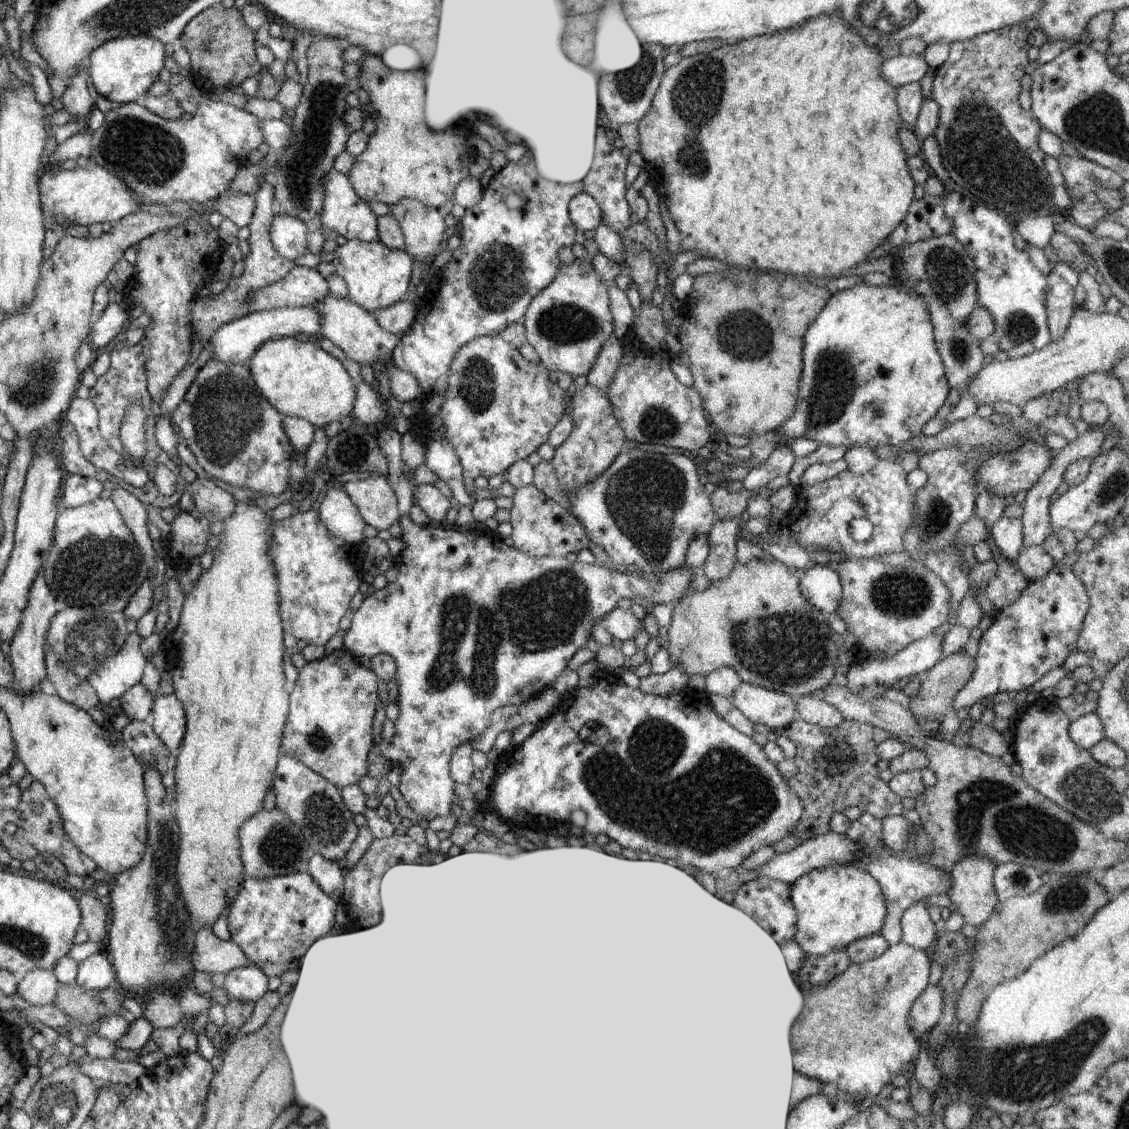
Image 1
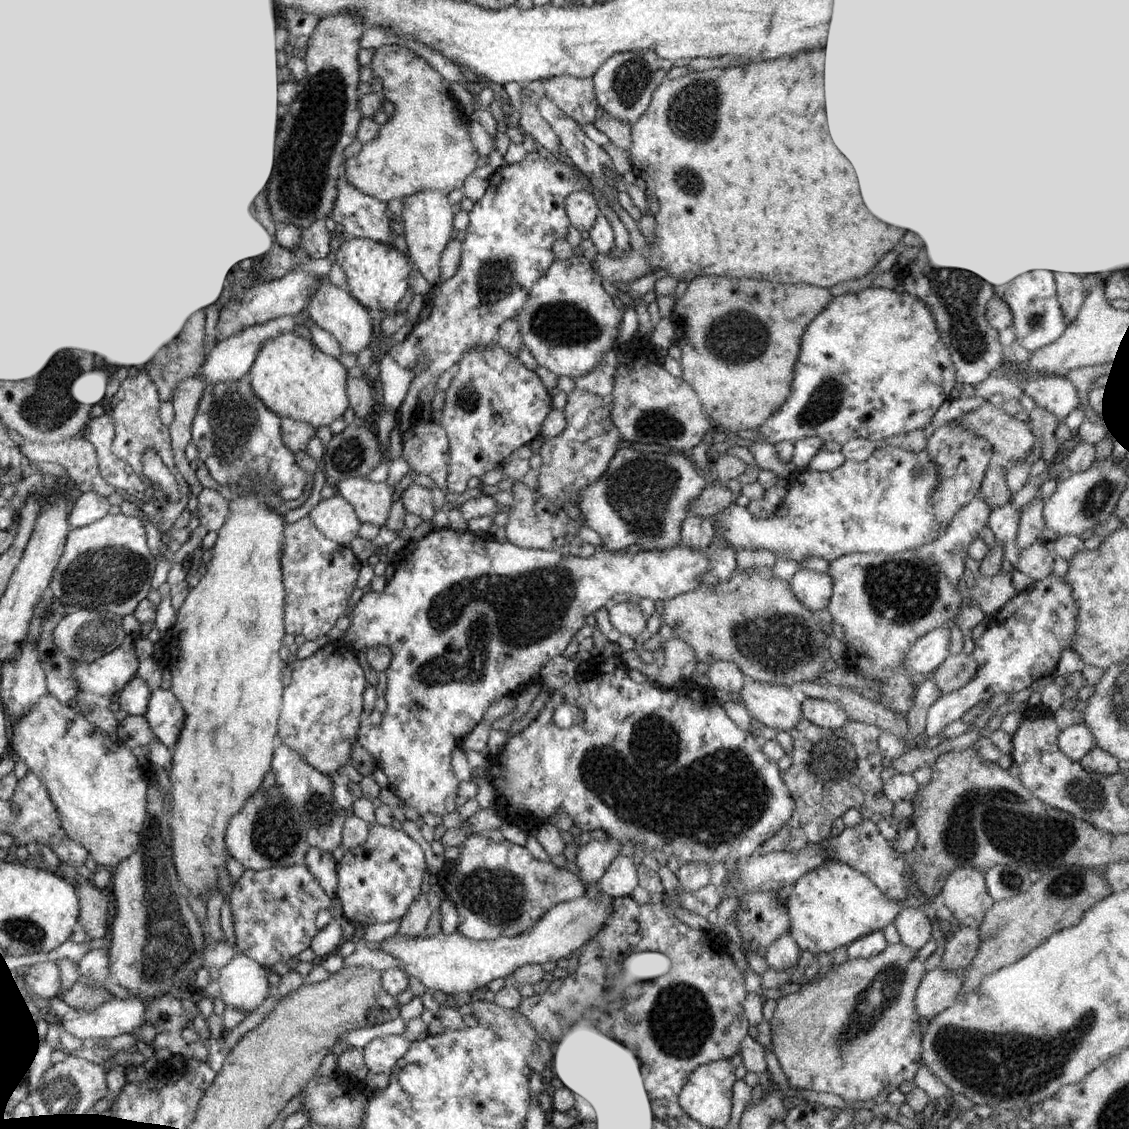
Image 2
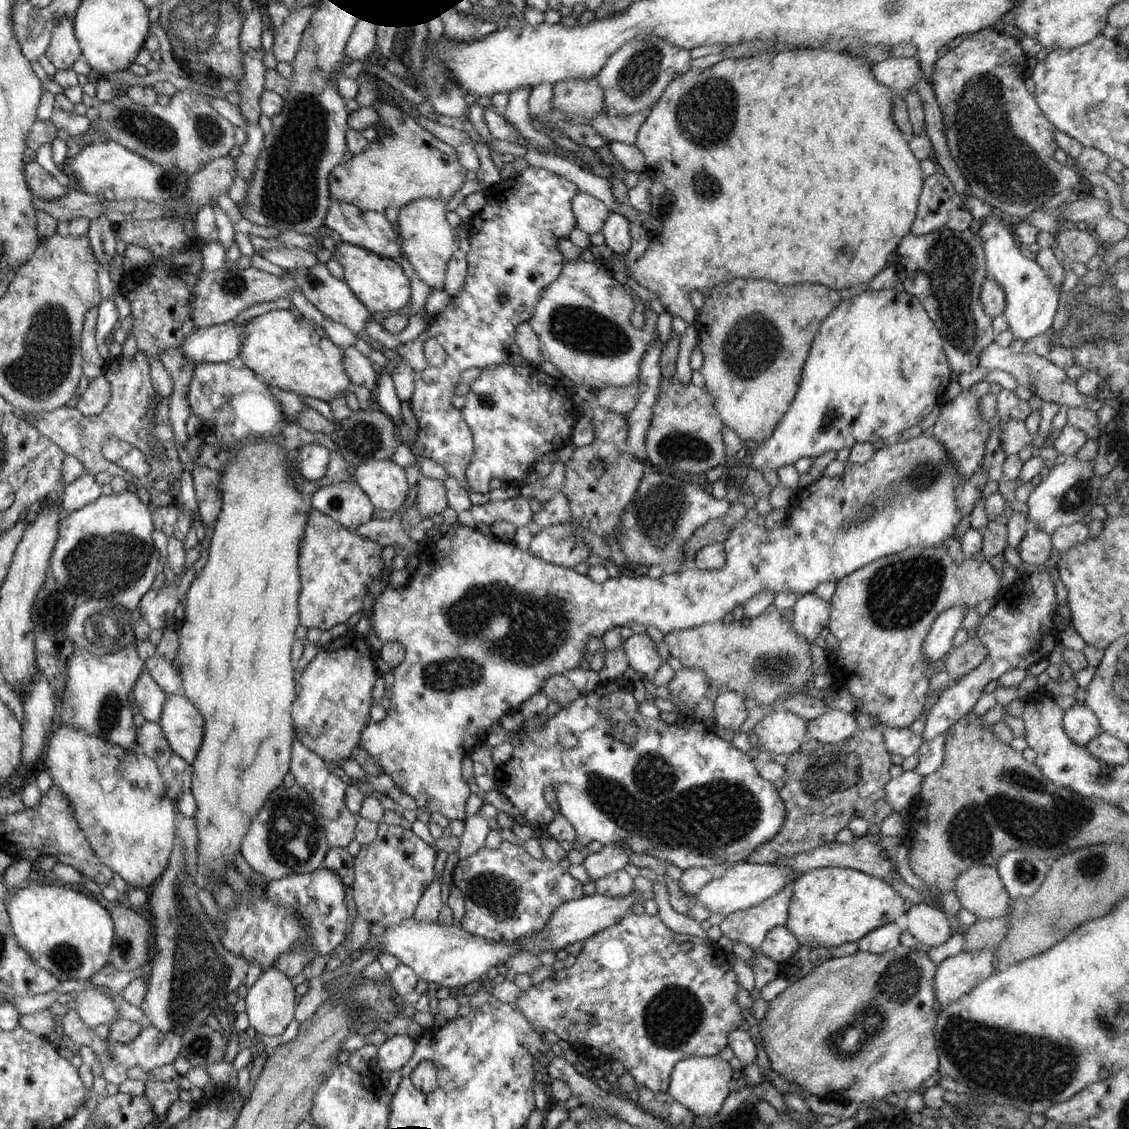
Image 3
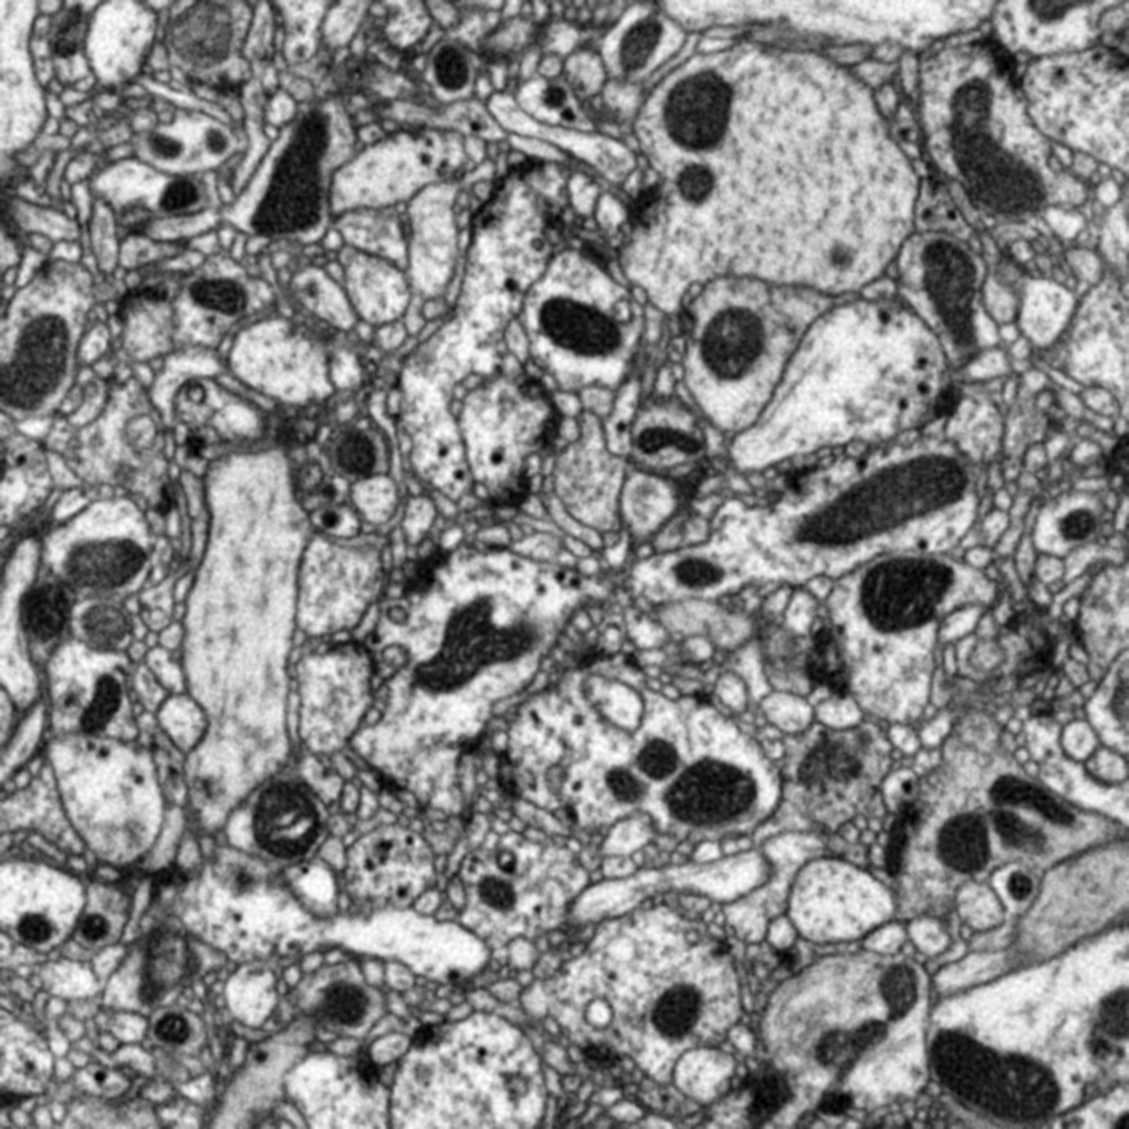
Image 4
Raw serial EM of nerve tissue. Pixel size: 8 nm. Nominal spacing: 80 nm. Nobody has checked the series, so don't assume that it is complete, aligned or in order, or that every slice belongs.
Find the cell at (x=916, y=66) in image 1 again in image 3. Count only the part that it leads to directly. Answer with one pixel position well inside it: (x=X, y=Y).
(x=901, y=74)

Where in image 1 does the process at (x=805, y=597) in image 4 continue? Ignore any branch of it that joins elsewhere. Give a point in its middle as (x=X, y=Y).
(x=821, y=585)

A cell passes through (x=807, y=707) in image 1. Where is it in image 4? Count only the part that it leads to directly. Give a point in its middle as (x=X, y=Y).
(x=839, y=713)

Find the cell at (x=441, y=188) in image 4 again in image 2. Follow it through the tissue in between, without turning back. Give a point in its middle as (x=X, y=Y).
(x=428, y=217)

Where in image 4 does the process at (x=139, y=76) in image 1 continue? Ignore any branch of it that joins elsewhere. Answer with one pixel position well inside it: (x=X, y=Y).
(x=121, y=32)

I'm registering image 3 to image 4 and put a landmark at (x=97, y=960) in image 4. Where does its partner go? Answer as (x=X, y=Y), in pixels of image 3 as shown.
(x=132, y=984)

